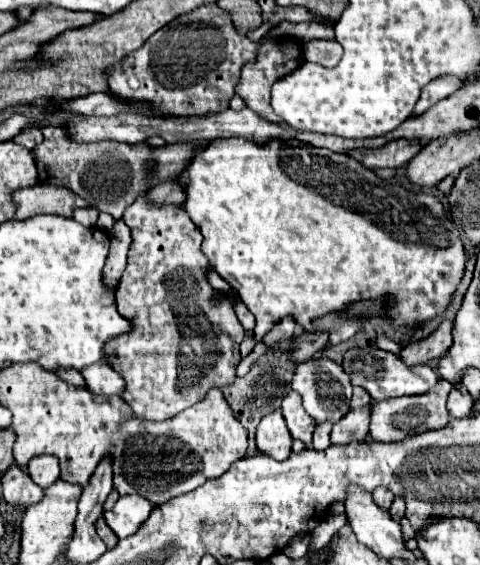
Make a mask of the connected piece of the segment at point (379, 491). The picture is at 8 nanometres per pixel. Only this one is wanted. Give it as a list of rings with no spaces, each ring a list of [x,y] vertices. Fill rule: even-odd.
[[[378,486],[374,492],[372,492],[372,498],[374,498],[374,502],[378,504],[378,506],[382,506],[382,508],[390,508],[390,504],[392,504],[392,500],[394,500],[394,494],[388,490],[388,488],[382,488],[382,486]]]

